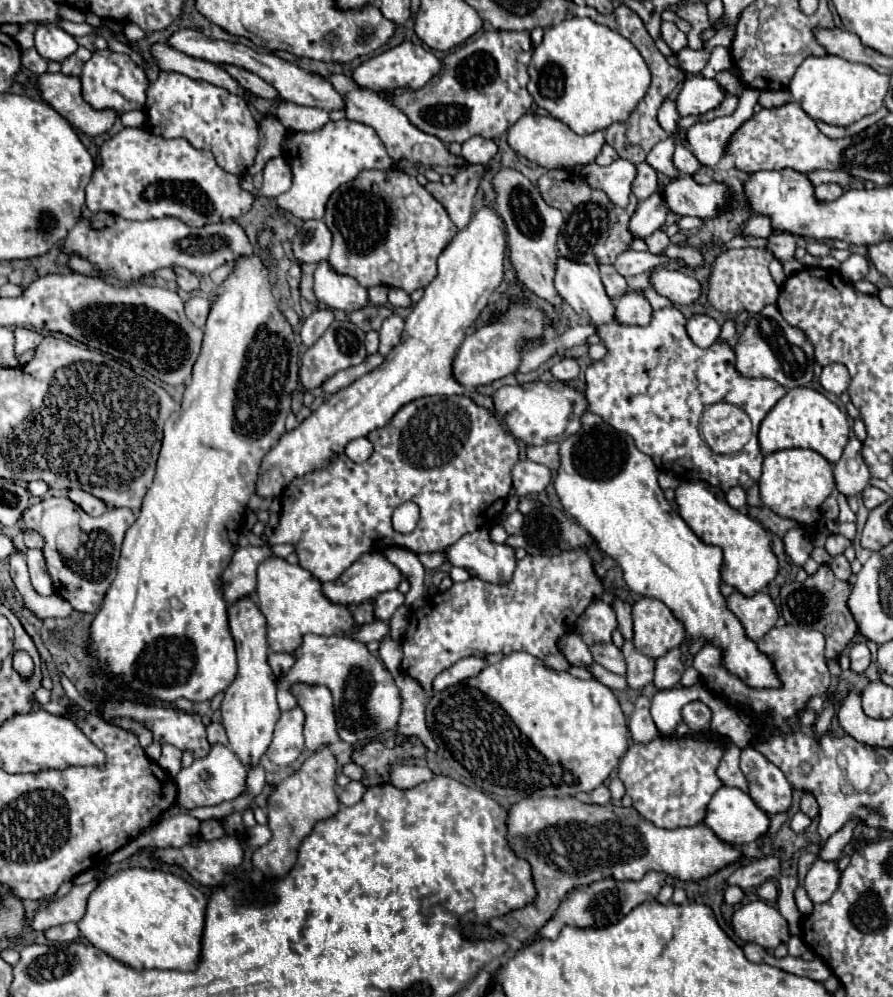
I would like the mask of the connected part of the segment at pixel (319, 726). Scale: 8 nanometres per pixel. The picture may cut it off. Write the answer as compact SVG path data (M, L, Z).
M296 684L292 692L298 696L298 704L306 714L304 724L306 748L310 752L318 752L318 748L322 746L340 742L330 690L326 686Z

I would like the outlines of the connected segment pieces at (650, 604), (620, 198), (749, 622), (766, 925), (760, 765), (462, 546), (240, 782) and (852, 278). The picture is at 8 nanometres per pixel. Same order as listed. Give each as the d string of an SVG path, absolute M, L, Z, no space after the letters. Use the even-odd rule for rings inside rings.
M640 598L632 606L632 618L634 646L650 658L660 658L686 640L682 622L660 600Z
M618 158L614 164L604 166L604 168L592 162L584 166L582 176L592 188L602 188L616 206L624 208L632 192L632 182L636 178L636 166L622 158Z
M732 592L726 598L726 602L728 602L728 608L742 622L746 636L752 640L760 640L778 620L776 606L768 592L758 592L754 596Z
M762 900L750 902L734 912L732 926L740 940L754 942L766 950L774 950L778 944L786 944L790 940L786 918L778 908L768 906Z
M754 746L742 748L740 770L748 780L748 794L766 814L772 816L790 808L790 782L786 780L784 772L776 764L770 764L770 760L766 760L766 756L762 756L762 752L758 752Z
M482 530L462 536L450 548L446 548L444 554L452 566L466 568L470 576L478 576L494 584L508 582L516 564L514 548L506 544L494 544Z
M216 744L212 746L212 752L206 758L194 760L194 764L186 770L182 770L176 776L176 788L178 788L178 804L182 808L196 808L196 806L218 806L226 800L236 800L246 792L246 766L236 758L236 754Z
M852 254L846 262L842 262L840 272L842 272L842 278L846 282L854 284L854 282L862 280L868 274L868 260L864 256L860 256L860 254Z

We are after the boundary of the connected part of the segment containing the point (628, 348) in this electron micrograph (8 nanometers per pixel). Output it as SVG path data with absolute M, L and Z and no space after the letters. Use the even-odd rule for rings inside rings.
M558 256L554 286L578 316L596 324L598 336L608 348L608 356L590 364L586 370L590 412L598 414L612 428L632 436L638 450L648 454L660 472L672 472L680 480L704 480L724 492L734 486L750 488L758 482L764 456L756 434L762 418L786 394L778 382L740 376L734 368L734 350L726 342L714 342L706 350L698 348L688 338L684 328L686 318L676 308L656 310L650 326L644 328L612 322L614 302L608 298L598 268L594 266ZM724 400L742 406L754 424L748 444L734 456L712 454L700 436L702 412Z

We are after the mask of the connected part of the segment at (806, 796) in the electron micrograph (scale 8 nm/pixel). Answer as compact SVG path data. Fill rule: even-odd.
M802 792L802 796L800 796L800 810L806 816L810 816L810 818L818 816L818 802L814 800L814 796L810 792Z

